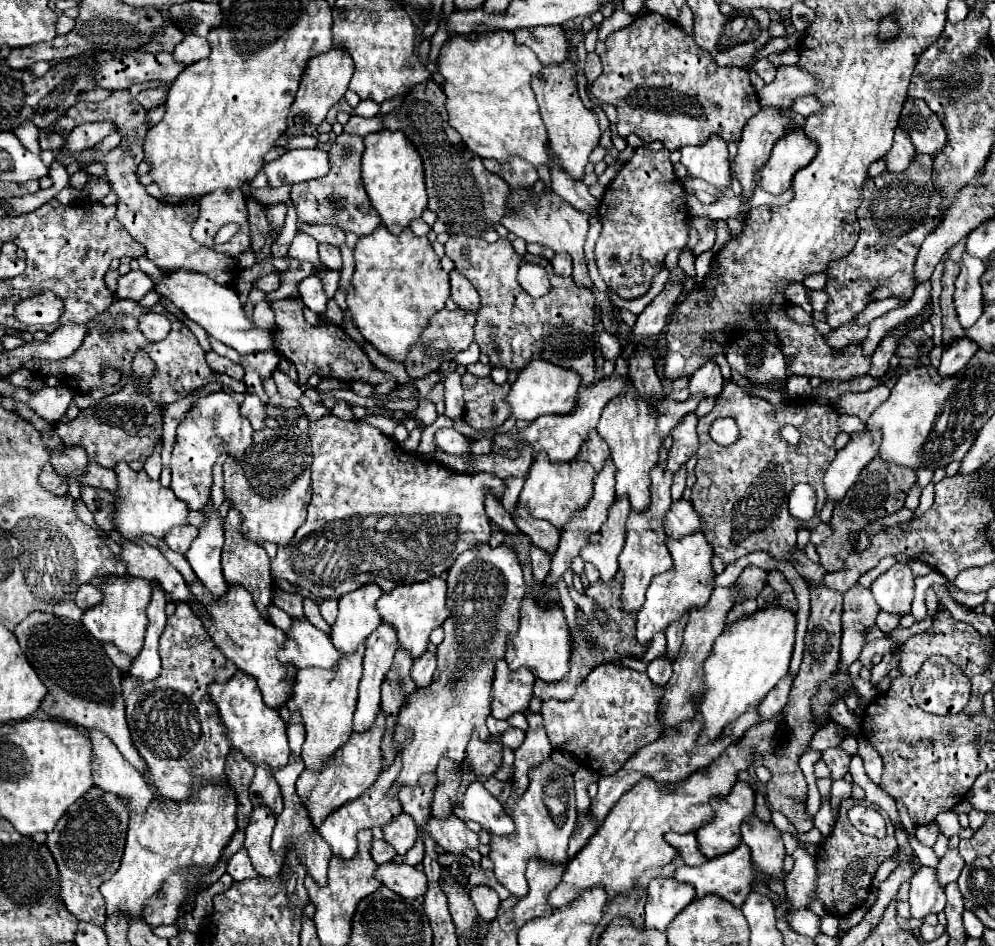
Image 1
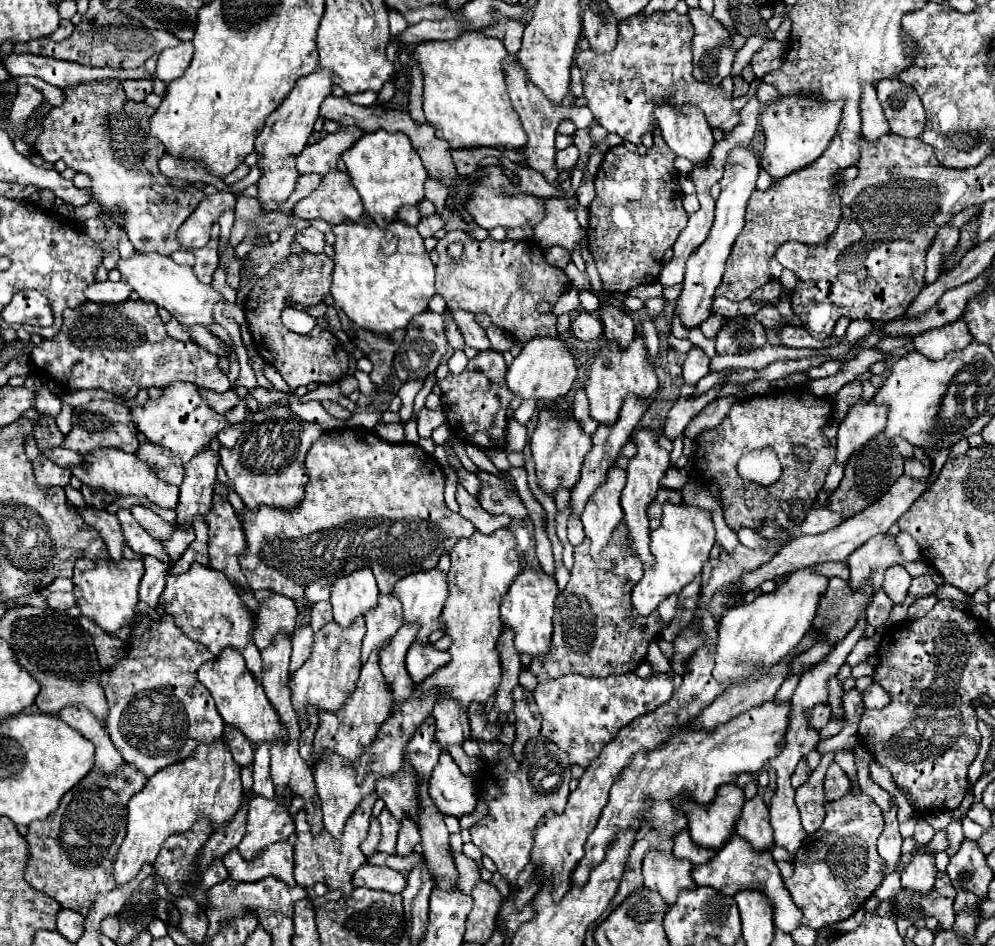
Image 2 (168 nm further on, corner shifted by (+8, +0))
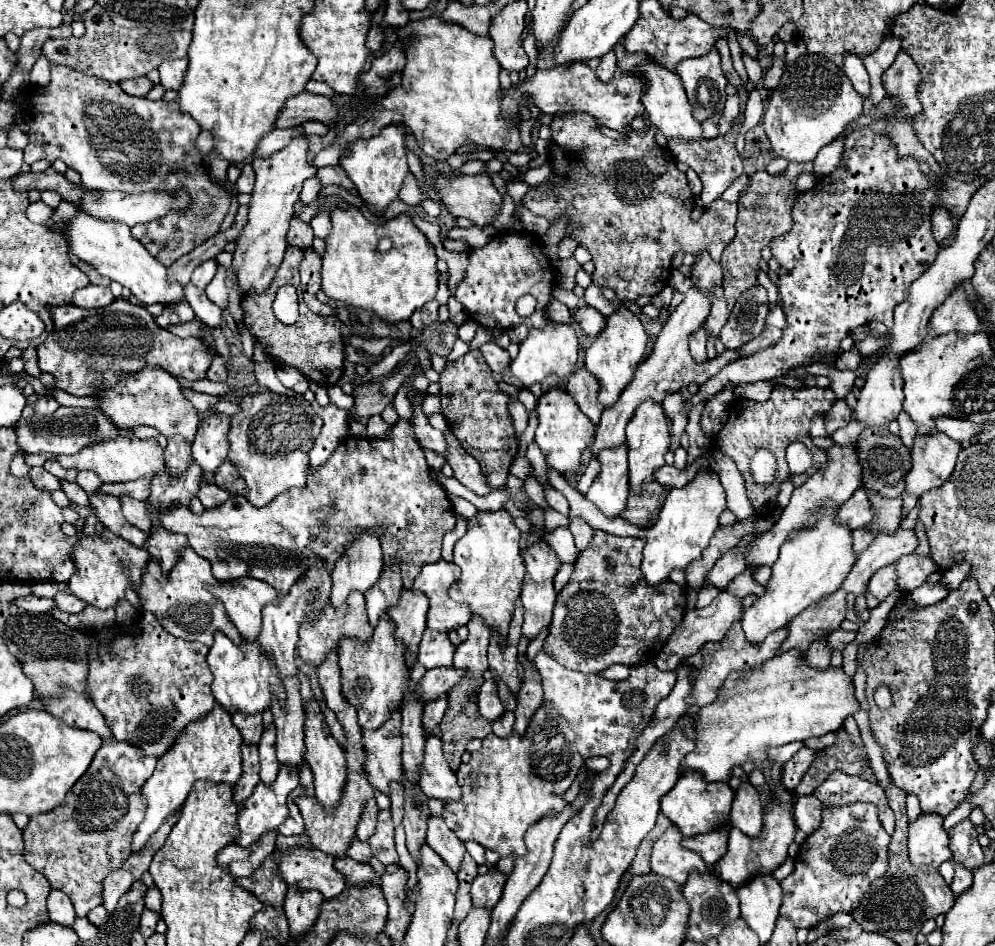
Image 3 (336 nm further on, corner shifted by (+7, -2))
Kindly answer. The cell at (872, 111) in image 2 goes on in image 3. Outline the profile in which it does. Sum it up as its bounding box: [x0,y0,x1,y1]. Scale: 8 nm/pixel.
[844,54,870,98]

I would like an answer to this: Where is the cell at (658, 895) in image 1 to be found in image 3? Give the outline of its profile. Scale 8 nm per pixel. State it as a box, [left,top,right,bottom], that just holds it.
[652,826,706,884]

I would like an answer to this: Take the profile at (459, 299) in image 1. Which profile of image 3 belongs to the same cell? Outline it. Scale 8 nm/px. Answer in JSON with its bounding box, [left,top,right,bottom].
[480,342,524,390]

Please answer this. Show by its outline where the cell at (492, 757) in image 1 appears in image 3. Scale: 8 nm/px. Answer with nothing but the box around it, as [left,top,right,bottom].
[478,680,504,722]

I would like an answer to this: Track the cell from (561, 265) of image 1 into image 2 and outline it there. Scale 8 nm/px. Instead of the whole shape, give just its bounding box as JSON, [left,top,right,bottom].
[545,246,569,270]

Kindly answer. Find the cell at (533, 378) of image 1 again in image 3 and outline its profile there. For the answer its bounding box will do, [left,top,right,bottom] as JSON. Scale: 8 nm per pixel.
[510,322,578,388]

